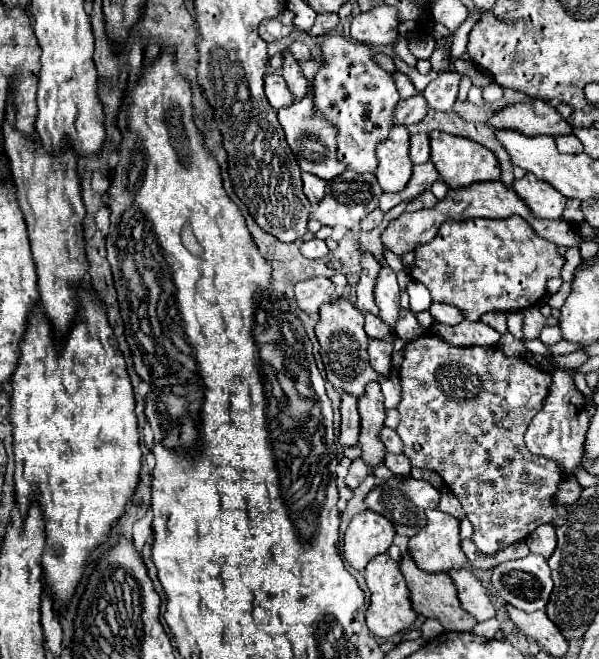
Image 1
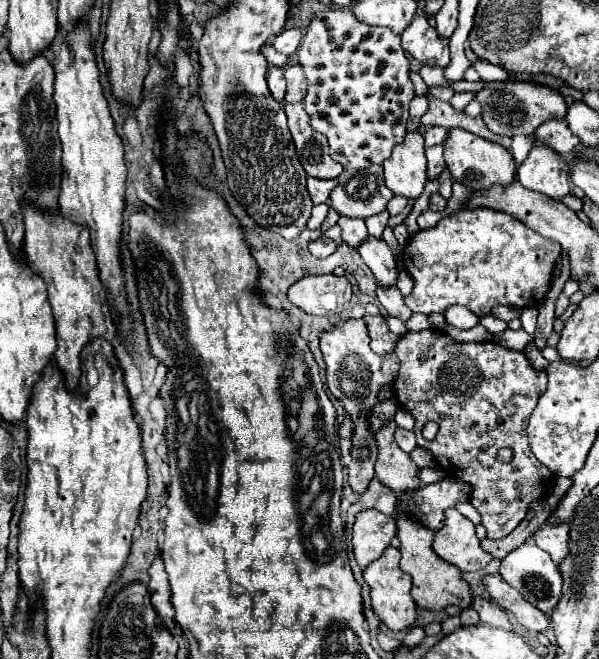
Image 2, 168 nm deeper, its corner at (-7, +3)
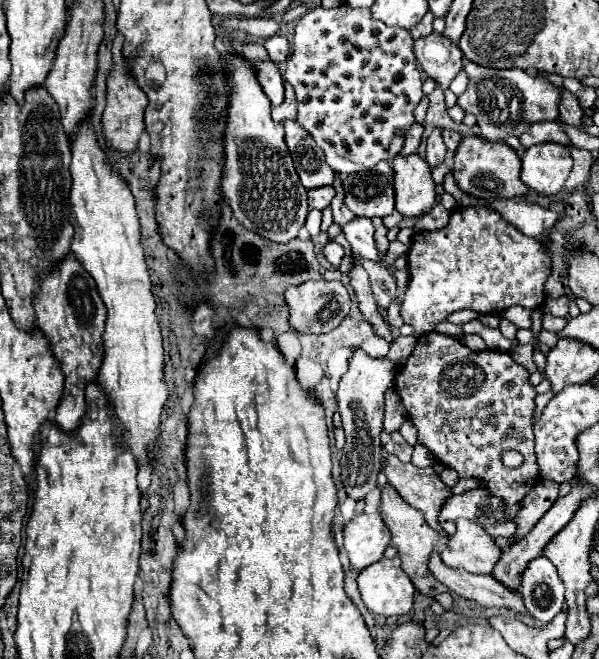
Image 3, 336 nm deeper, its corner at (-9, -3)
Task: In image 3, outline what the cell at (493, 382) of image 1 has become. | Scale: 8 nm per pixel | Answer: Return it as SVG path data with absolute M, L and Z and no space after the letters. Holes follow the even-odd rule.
M429 332L417 338L415 350L397 370L395 390L403 400L403 406L411 422L419 430L417 444L425 446L437 462L445 468L453 468L463 478L477 478L485 484L489 496L497 496L503 502L505 518L513 522L521 510L521 500L539 482L539 468L533 452L533 412L535 412L535 386L529 382L529 372L517 364L509 352L473 352L457 338ZM517 450L525 456L525 464L511 470L501 462L501 452Z

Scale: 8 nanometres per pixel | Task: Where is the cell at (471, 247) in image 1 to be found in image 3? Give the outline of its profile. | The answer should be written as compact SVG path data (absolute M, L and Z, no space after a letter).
M469 206L455 208L447 226L413 236L407 254L407 270L411 278L401 302L401 318L405 324L415 328L413 336L421 336L431 332L435 324L447 320L449 314L459 310L473 310L477 314L503 314L503 310L519 304L531 310L541 308L545 302L543 286L551 274L551 256L539 240L521 234L499 212L485 206Z

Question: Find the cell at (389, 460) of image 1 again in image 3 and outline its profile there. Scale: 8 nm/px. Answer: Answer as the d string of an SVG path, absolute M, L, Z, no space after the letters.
M415 444L415 450L413 450L413 460L411 460L417 468L429 468L433 466L433 456L427 452L427 448L423 448L421 444Z

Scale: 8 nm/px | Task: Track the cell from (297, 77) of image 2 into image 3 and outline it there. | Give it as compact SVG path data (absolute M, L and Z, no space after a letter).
M285 82L285 100L279 108L273 108L273 120L275 122L285 122L285 120L295 120L295 118L297 118L295 90L289 82Z

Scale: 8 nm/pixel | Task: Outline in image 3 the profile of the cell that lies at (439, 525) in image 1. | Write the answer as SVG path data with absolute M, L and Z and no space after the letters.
M459 518L455 524L457 524L457 532L453 536L449 536L447 546L441 552L445 566L463 568L471 574L489 574L501 556L501 548L493 544L493 538L477 522L467 520L467 518Z

